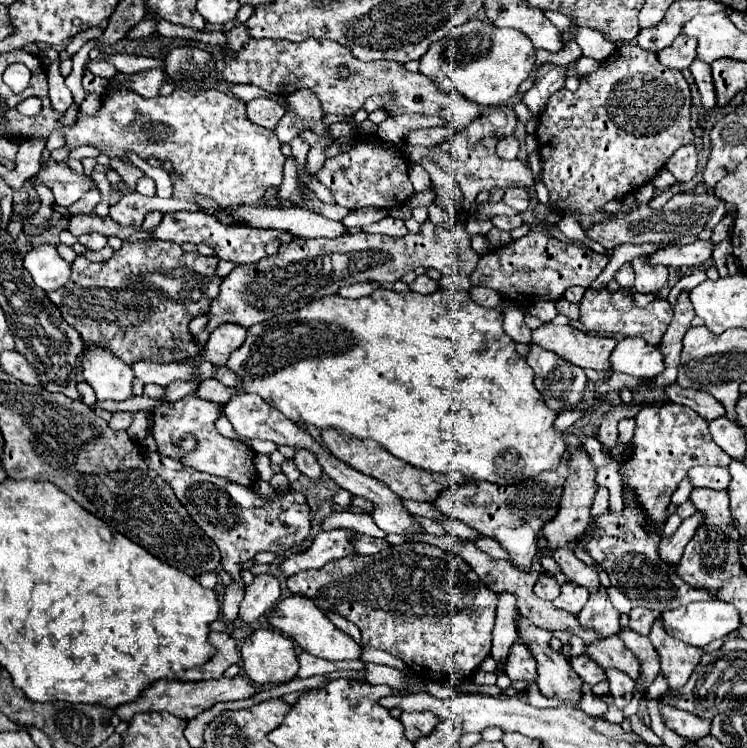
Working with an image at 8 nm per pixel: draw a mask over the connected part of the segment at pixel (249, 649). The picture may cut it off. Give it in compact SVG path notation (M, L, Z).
M271 628L253 630L247 636L245 644L241 646L241 658L243 658L243 674L255 686L289 682L289 680L293 680L297 676L297 670L299 670L299 662L297 662L297 654L295 654L293 642L287 636L283 636L281 632L271 630Z

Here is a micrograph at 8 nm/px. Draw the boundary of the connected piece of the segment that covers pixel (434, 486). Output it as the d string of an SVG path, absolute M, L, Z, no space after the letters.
M325 428L321 430L321 438L325 448L341 462L345 462L347 466L359 470L361 474L373 476L375 480L385 482L385 486L389 490L393 490L401 500L421 500L421 502L431 502L435 498L435 494L439 494L445 486L449 486L449 480L445 474L435 474L435 472L427 472L427 470L419 470L415 466L409 466L405 462L401 462L399 458L391 456L383 446L379 446L373 440L357 440L357 438L347 438L347 436L339 436L339 432L335 428Z

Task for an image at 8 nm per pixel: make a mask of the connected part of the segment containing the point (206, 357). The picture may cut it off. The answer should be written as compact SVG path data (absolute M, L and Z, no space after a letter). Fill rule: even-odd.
M223 324L211 332L209 342L205 344L205 352L195 358L197 362L211 362L215 366L225 366L229 354L237 350L245 342L245 328L239 324Z

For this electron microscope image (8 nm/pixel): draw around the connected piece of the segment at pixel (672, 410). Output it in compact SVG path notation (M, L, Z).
M665 404L665 406L645 406L641 408L639 416L635 416L635 436L633 436L633 454L627 462L621 464L619 474L627 488L631 486L635 492L635 500L641 510L647 514L651 530L659 532L667 520L667 506L671 502L671 494L675 492L677 484L685 478L687 470L693 466L728 466L731 458L711 440L707 422L699 418L691 408L679 404Z

